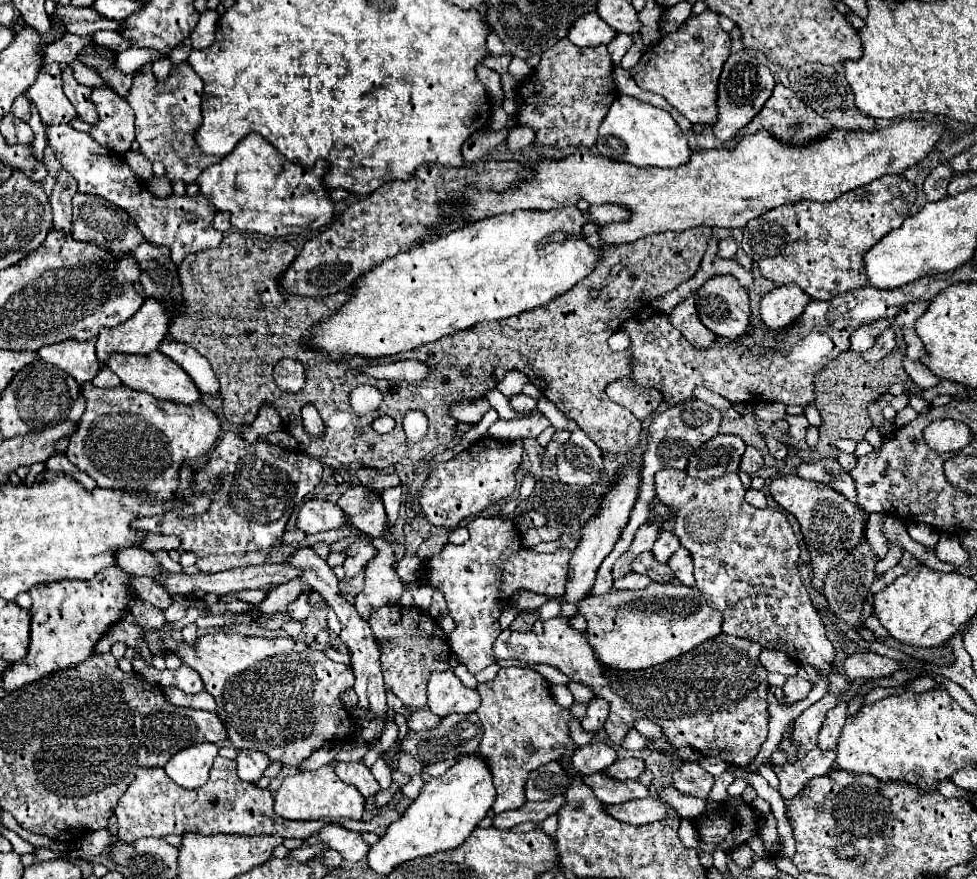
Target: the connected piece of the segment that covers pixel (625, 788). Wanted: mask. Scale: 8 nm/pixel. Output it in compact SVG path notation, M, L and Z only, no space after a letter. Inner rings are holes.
M604 773L586 775L582 779L584 779L586 785L592 787L598 801L602 801L606 805L626 803L626 801L632 801L632 799L648 797L648 787L644 787L640 781L624 781L622 783L622 781L614 781L610 777L606 777Z

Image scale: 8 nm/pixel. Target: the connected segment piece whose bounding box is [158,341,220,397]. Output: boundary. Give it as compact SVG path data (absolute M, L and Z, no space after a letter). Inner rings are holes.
M162 341L158 349L164 355L168 355L174 363L178 363L182 369L186 369L186 373L192 377L192 381L196 383L196 387L202 395L210 395L210 397L220 395L218 377L214 375L208 359L202 357L196 349L184 345L184 343L170 343L170 341Z

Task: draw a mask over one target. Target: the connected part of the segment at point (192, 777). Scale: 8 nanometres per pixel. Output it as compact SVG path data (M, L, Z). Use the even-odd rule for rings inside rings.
M214 743L192 745L176 753L164 767L166 775L184 789L198 789L208 781L210 767L218 755L218 747Z

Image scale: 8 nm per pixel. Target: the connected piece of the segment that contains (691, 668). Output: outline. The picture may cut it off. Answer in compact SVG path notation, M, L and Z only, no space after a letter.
M562 617L544 621L544 631L542 631L540 635L536 635L534 631L530 631L530 633L514 633L514 631L510 631L510 629L504 629L504 631L496 637L496 641L494 641L494 655L496 655L496 659L520 659L520 661L526 661L526 663L546 663L546 665L554 665L554 667L560 669L566 677L570 677L574 683L582 683L582 685L586 685L588 689L592 689L592 693L594 693L596 697L606 699L606 701L610 703L610 715L608 715L608 719L606 719L606 723L604 723L604 729L606 729L608 739L614 743L614 747L622 747L622 741L626 739L628 731L634 729L634 723L636 723L638 719L648 719L648 721L656 723L656 725L662 729L662 733L666 735L668 743L670 743L672 747L676 747L676 749L680 749L680 747L692 747L692 749L696 749L696 751L698 751L700 755L704 755L704 757L720 757L720 759L724 759L724 761L728 761L730 765L736 765L736 767L746 767L746 765L750 763L750 759L756 757L756 753L760 751L762 743L764 743L766 737L768 737L768 689L770 689L770 683L768 683L768 671L760 665L760 659L758 659L760 651L762 651L762 645L760 645L760 643L754 643L754 641L748 641L748 639L742 639L742 637L732 637L732 635L720 633L720 635L716 635L714 639L710 639L710 641L706 641L706 643L694 647L692 651L684 653L684 655L678 657L678 659L672 659L672 661L668 661L668 663L662 663L662 665L656 665L656 667L650 667L650 669L644 669L644 671L632 671L632 673L628 671L628 673L626 673L626 671L610 671L610 669L602 667L602 665L598 663L598 659L594 657L594 651L588 647L588 641L586 641L584 633L572 629L572 627L568 625L568 621L562 619Z

